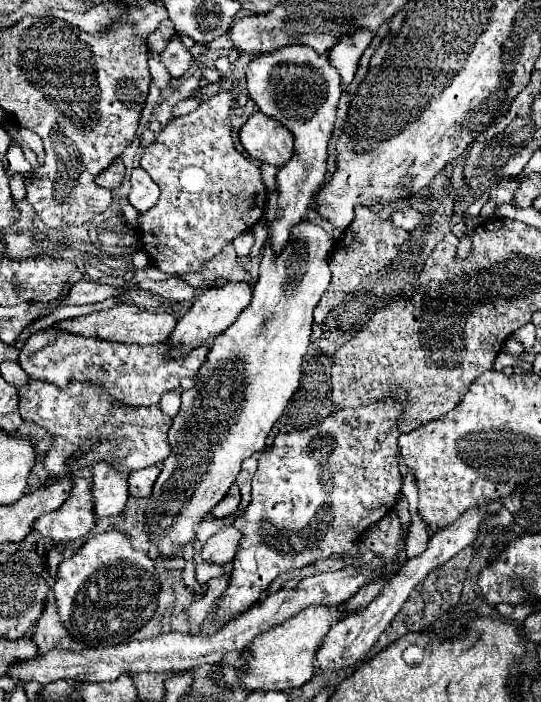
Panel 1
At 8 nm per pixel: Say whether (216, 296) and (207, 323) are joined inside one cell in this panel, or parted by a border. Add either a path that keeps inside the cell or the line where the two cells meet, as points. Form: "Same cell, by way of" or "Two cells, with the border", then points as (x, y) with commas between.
Same cell, by way of (209, 310)

